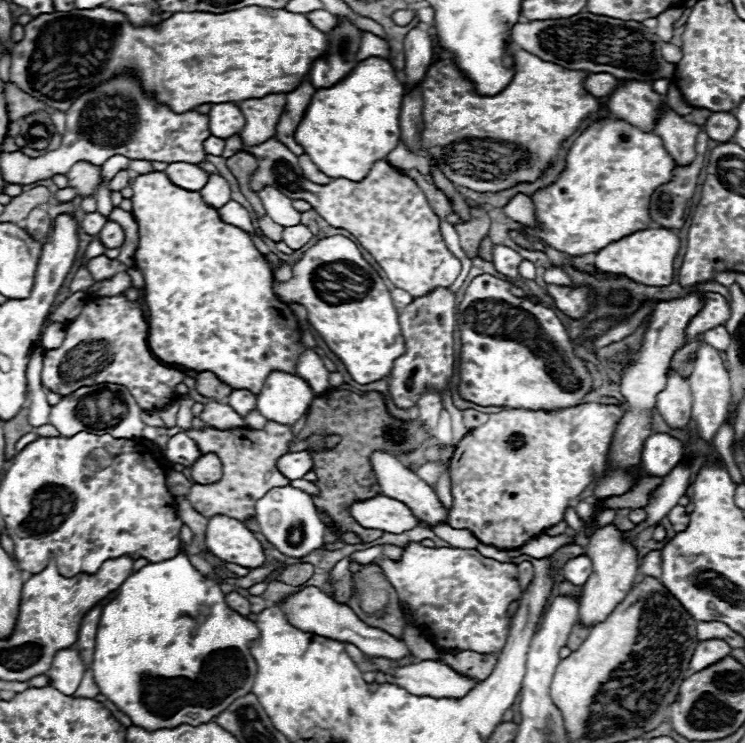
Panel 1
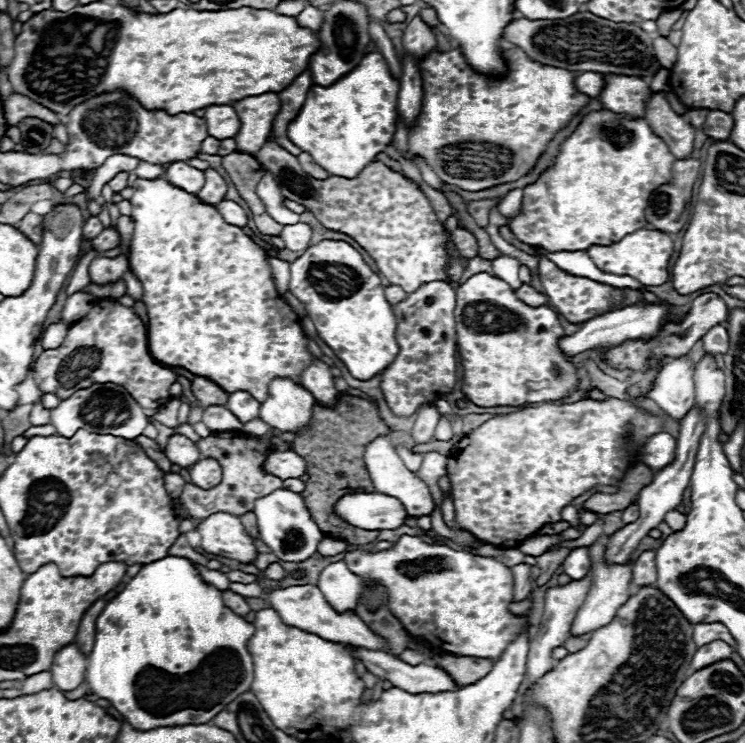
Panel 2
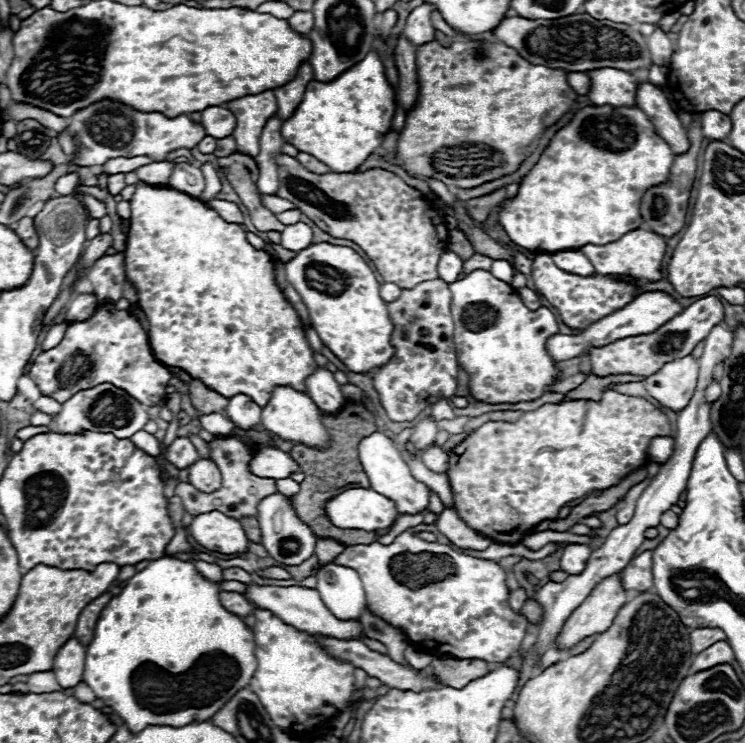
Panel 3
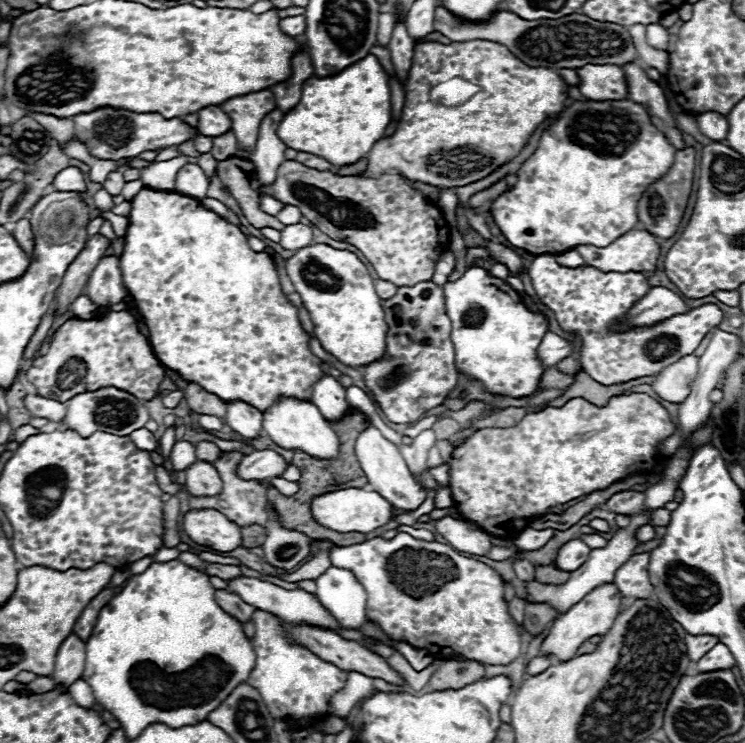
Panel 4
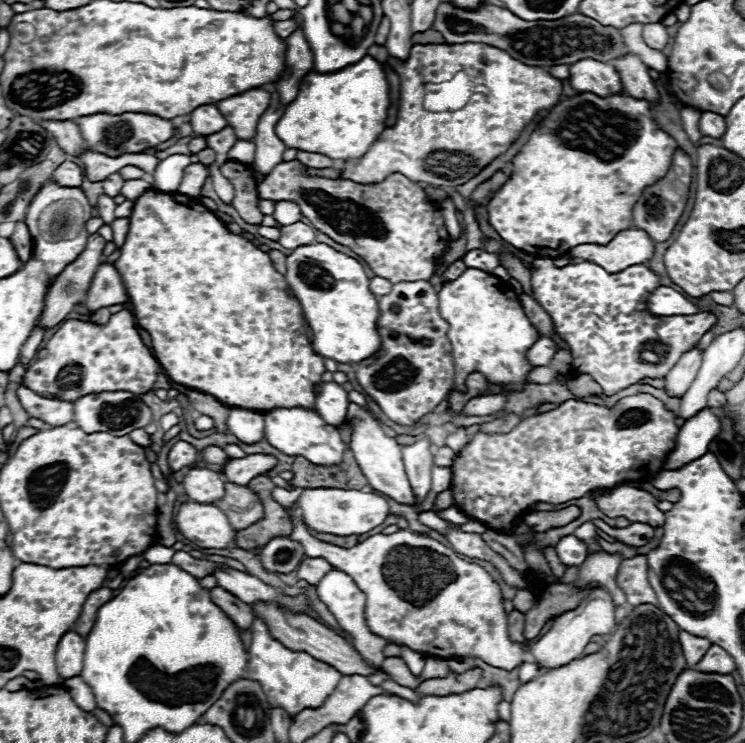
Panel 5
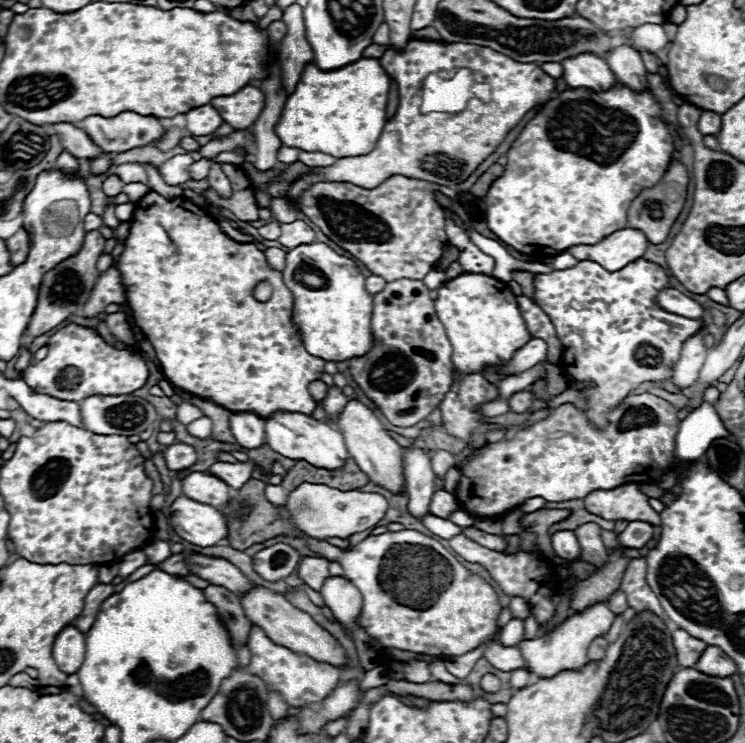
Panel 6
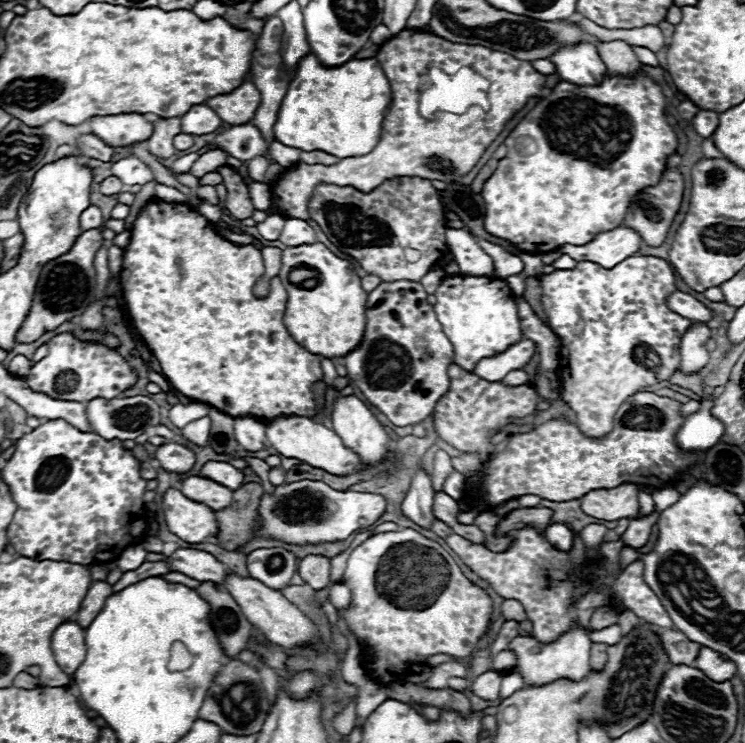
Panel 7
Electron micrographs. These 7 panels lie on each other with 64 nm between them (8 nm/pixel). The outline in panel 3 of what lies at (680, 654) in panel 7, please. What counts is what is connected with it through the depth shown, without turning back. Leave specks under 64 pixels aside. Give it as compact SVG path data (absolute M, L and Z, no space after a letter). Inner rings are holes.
M710 628L692 630L692 634L690 634L690 650L696 656L698 652L702 652L702 648L708 648L710 644L714 644L718 640L726 640L722 630L710 630Z

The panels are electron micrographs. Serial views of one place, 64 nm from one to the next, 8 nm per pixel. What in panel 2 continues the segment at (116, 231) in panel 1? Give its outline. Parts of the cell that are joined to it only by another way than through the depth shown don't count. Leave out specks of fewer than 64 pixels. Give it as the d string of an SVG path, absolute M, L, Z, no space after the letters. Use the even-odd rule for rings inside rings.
M104 228L102 234L98 234L96 238L90 240L90 248L96 250L98 254L104 252L104 250L110 250L110 248L116 248L120 244L120 234L114 230L114 228Z

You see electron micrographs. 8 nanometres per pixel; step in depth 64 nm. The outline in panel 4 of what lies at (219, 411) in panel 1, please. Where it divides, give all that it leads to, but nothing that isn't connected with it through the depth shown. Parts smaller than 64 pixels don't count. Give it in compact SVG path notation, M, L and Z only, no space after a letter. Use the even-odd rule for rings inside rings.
M200 414L200 416L198 416L198 424L200 424L200 428L204 428L204 430L220 430L224 422L222 422L220 418L216 418L216 416Z

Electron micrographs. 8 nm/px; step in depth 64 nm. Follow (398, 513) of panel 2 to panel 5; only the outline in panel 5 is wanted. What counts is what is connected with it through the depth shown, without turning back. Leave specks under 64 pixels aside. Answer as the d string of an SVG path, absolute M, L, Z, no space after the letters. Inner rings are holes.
M304 488L298 496L294 508L302 512L304 524L314 532L350 536L364 534L380 526L388 516L388 502L376 492L364 490L338 490L338 488Z

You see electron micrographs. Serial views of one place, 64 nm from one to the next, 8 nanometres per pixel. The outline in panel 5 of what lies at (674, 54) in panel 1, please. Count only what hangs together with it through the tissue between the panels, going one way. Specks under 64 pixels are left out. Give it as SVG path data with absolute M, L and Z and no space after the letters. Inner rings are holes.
M660 22L644 24L644 26L642 26L642 38L644 38L646 46L650 46L650 48L654 48L654 50L662 50L662 48L668 44L668 40L670 40L666 28L664 28Z

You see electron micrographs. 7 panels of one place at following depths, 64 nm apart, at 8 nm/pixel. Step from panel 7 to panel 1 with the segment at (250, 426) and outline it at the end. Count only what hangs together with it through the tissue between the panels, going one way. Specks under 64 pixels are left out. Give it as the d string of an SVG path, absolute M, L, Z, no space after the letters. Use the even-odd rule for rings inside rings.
M232 390L226 402L244 418L256 408L256 396L250 390Z

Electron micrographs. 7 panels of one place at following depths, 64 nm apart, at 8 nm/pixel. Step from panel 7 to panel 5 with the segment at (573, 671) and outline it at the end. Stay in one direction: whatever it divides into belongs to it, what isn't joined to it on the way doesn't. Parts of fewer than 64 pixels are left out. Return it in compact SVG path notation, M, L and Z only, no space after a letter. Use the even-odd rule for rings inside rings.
M604 588L594 590L578 608L564 612L562 616L556 618L554 626L550 628L548 634L544 634L540 640L530 642L526 646L526 652L532 654L534 662L538 664L540 670L552 670L552 668L560 668L562 664L570 664L570 660L578 660L584 656L584 648L586 644L594 638L594 636L602 636L602 634L610 634L614 630L616 622L614 622L614 604L610 594Z

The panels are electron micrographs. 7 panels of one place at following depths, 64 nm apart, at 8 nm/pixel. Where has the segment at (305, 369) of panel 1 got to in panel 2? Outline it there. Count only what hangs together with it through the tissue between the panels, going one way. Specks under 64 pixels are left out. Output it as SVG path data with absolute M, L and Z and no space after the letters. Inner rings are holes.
M316 358L312 360L312 366L302 372L302 386L314 396L318 404L334 404L334 400L342 396L342 392L338 392L334 386L330 368Z

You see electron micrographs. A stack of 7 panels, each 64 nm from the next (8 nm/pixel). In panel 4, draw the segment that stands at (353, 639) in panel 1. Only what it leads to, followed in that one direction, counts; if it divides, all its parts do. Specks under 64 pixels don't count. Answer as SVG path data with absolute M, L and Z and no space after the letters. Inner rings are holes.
M248 576L230 578L226 582L228 582L228 590L238 592L238 596L242 596L242 600L246 600L246 604L254 604L254 608L258 608L258 610L272 612L286 622L308 622L308 624L322 626L322 628L328 628L328 630L336 630L336 626L338 626L336 618L318 602L316 596L308 594L306 590L300 590L300 588L286 590L286 588L280 588L272 582L264 582L260 578L248 578Z

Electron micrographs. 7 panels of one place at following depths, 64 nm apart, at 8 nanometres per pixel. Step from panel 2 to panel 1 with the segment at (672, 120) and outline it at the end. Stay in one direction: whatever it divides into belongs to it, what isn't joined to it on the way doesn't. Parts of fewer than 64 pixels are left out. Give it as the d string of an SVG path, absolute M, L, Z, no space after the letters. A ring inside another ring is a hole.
M666 104L654 124L654 132L662 138L664 148L676 160L676 164L690 164L696 158L696 134L700 128L676 112L672 112Z

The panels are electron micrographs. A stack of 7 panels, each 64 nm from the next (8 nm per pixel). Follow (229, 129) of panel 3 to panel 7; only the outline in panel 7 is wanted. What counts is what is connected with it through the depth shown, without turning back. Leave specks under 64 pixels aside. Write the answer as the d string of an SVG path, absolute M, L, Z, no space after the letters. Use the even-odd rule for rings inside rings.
M204 104L192 106L186 114L182 114L182 132L192 134L192 136L210 134L220 124L222 124L222 120L218 118L218 114L212 108L204 106Z

